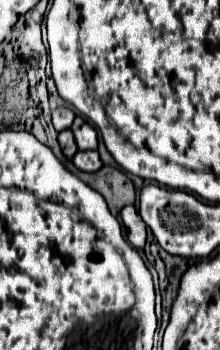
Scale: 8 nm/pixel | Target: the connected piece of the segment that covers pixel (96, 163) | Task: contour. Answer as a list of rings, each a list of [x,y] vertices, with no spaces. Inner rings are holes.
[[[86,150],[86,152],[76,152],[76,156],[72,158],[72,164],[78,168],[78,170],[84,170],[84,172],[96,172],[102,168],[102,162],[100,162],[100,156],[96,150]]]

